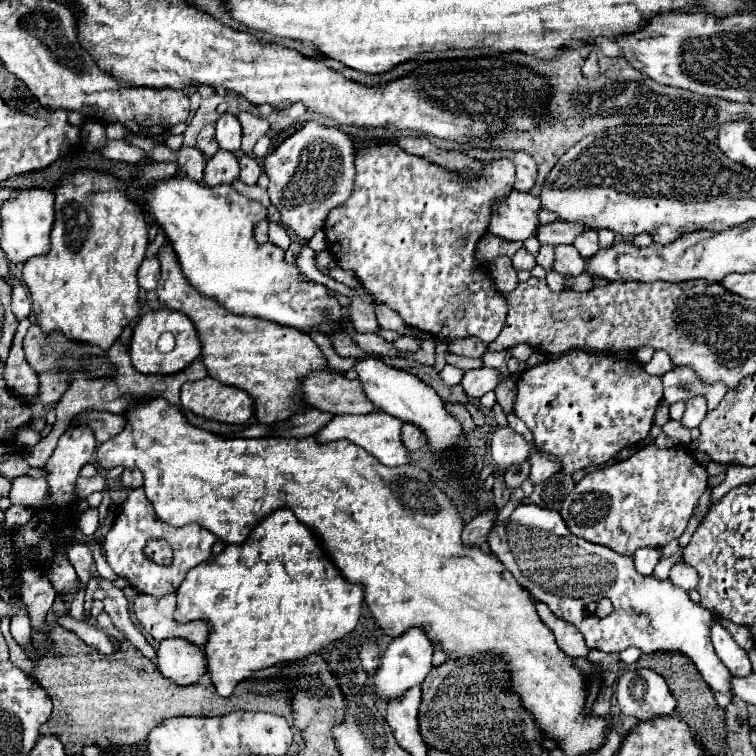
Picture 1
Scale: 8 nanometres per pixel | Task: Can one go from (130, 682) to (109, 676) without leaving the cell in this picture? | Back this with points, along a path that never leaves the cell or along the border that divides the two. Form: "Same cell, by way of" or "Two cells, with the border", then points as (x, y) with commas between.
Same cell, by way of (119, 684)

